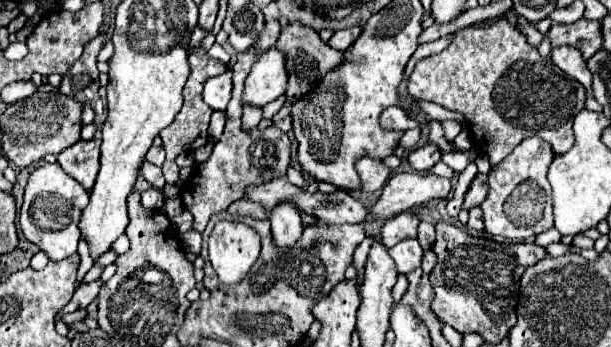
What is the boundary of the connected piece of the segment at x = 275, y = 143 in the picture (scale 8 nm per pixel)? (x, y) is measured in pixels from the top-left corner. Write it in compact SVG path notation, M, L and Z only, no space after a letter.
M278 20L266 22L264 24L264 32L260 32L260 36L256 38L254 44L254 52L252 48L248 50L248 54L238 54L228 42L224 44L224 50L230 52L232 56L236 56L236 64L232 66L234 72L234 92L232 92L232 100L226 108L226 128L222 138L214 144L214 150L210 154L210 158L206 162L200 162L196 172L190 176L190 180L184 184L186 190L180 190L180 198L182 204L188 212L192 212L194 216L194 224L192 228L198 232L204 232L208 218L220 210L226 210L234 200L240 200L244 196L244 190L248 186L258 186L258 184L266 184L274 178L280 178L286 174L288 164L290 164L290 138L288 134L284 134L282 130L260 130L260 128L252 128L252 130L244 130L242 128L242 94L244 94L244 80L252 68L252 62L258 60L258 56L268 50L270 46L276 44L276 36L280 34L282 26Z

